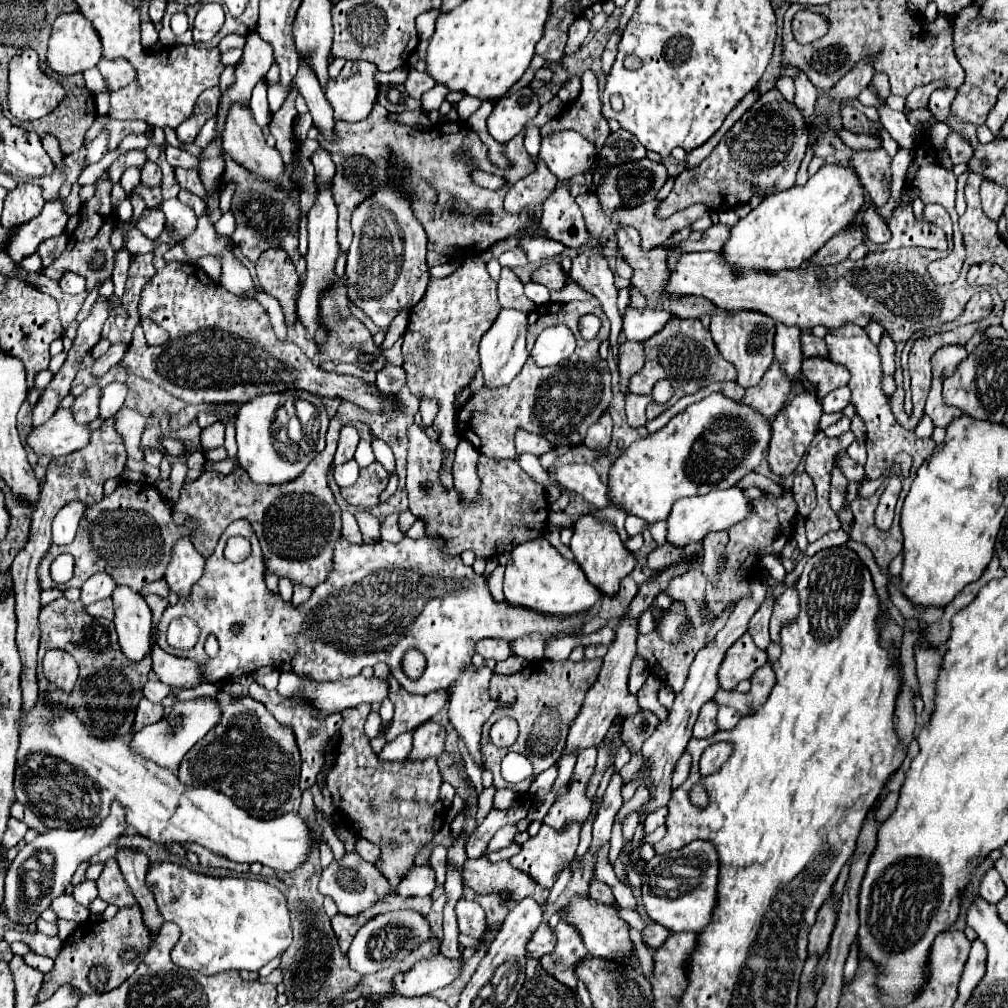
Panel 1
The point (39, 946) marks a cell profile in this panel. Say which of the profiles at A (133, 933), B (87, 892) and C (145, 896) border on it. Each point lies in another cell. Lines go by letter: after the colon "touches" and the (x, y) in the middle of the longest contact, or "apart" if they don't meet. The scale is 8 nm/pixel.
A: touches (59, 951)
B: apart
C: apart

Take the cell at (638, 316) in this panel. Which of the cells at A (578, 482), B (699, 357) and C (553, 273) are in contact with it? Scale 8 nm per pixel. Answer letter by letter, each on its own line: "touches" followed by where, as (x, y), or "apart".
A: apart
B: touches (661, 329)
C: apart

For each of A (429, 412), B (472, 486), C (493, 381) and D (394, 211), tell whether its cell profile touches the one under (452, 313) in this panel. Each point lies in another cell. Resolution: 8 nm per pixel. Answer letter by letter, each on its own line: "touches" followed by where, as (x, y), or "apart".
A: touches (438, 405)
B: touches (453, 462)
C: touches (484, 334)
D: touches (422, 296)

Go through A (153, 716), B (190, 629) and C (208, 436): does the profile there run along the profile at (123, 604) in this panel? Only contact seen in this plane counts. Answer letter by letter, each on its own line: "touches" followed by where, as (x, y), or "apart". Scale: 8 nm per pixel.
A: apart
B: apart
C: apart

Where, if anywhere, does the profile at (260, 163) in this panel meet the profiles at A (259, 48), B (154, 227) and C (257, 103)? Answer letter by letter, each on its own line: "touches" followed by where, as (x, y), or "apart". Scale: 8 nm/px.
A: touches (228, 110)
B: apart
C: touches (253, 115)

